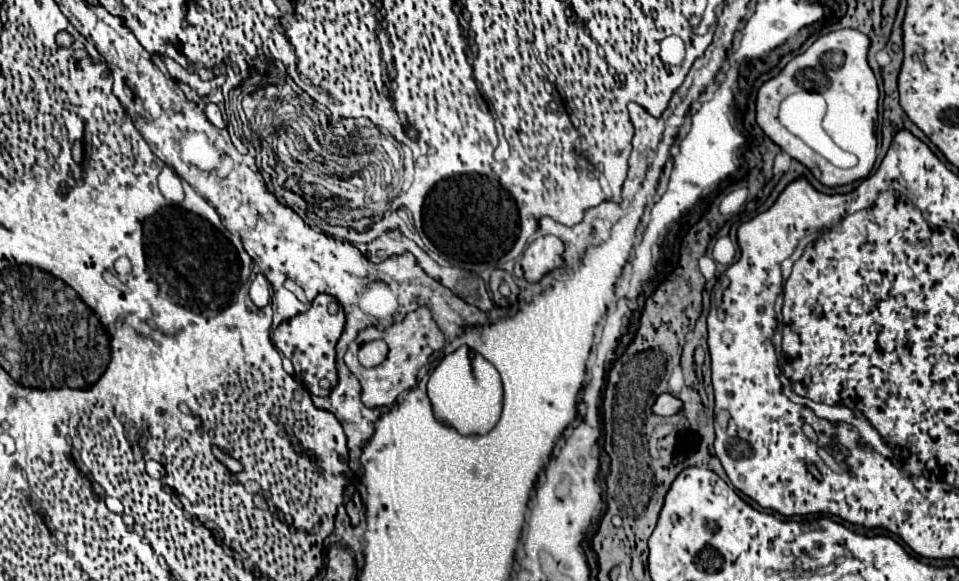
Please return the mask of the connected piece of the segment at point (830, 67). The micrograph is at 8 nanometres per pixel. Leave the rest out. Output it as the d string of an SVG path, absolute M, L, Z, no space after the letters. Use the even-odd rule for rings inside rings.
M846 28L846 30L828 32L828 34L820 36L818 40L814 40L812 46L804 54L790 60L776 78L764 82L758 90L758 98L756 98L758 126L764 130L764 134L774 144L778 144L792 158L796 158L798 162L808 166L812 170L812 174L816 176L816 180L820 180L824 186L842 186L842 184L850 184L854 180L862 180L870 174L870 168L876 162L874 122L878 116L876 108L878 108L880 92L878 92L874 72L870 70L870 66L866 62L868 46L870 46L868 36L858 30ZM798 90L814 90L814 92L820 92L822 96L826 96L828 110L822 120L822 126L824 126L826 134L842 150L858 156L858 164L854 168L844 170L844 168L834 168L834 164L826 164L826 160L822 160L822 156L818 156L818 152L810 152L810 148L806 148L806 144L802 144L802 140L794 140L794 136L790 136L790 132L786 132L786 128L782 128L782 124L778 124L778 120L774 120L774 112L778 112L778 104L786 96L790 96Z

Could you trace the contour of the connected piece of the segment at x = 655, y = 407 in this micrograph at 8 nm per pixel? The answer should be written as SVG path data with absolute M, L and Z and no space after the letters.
M660 394L660 396L656 398L656 402L652 404L652 412L654 412L656 416L672 416L672 414L676 414L680 408L682 408L680 400L674 398L674 396L670 396L670 394Z

